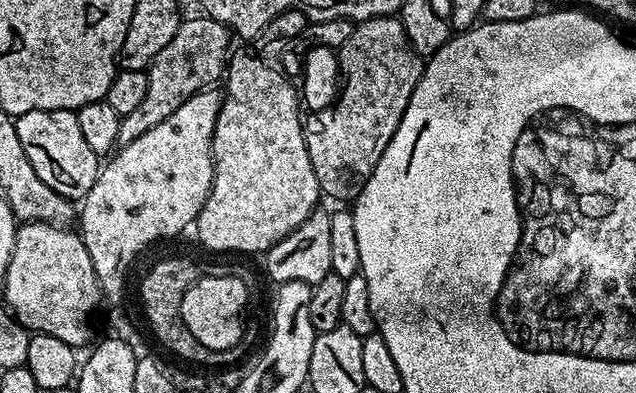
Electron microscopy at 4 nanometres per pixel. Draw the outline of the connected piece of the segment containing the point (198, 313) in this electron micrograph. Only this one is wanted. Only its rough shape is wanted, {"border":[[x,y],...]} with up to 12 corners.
{"border":[[196,279],[181,317],[201,345],[238,348],[247,283]]}

